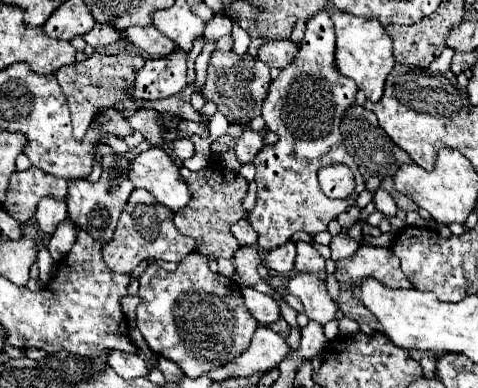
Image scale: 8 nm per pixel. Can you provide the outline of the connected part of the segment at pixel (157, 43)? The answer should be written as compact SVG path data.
M153 25L151 27L129 27L127 39L131 45L135 45L137 49L143 49L151 57L165 57L177 49L177 45L167 35L161 35L161 31L157 31Z

